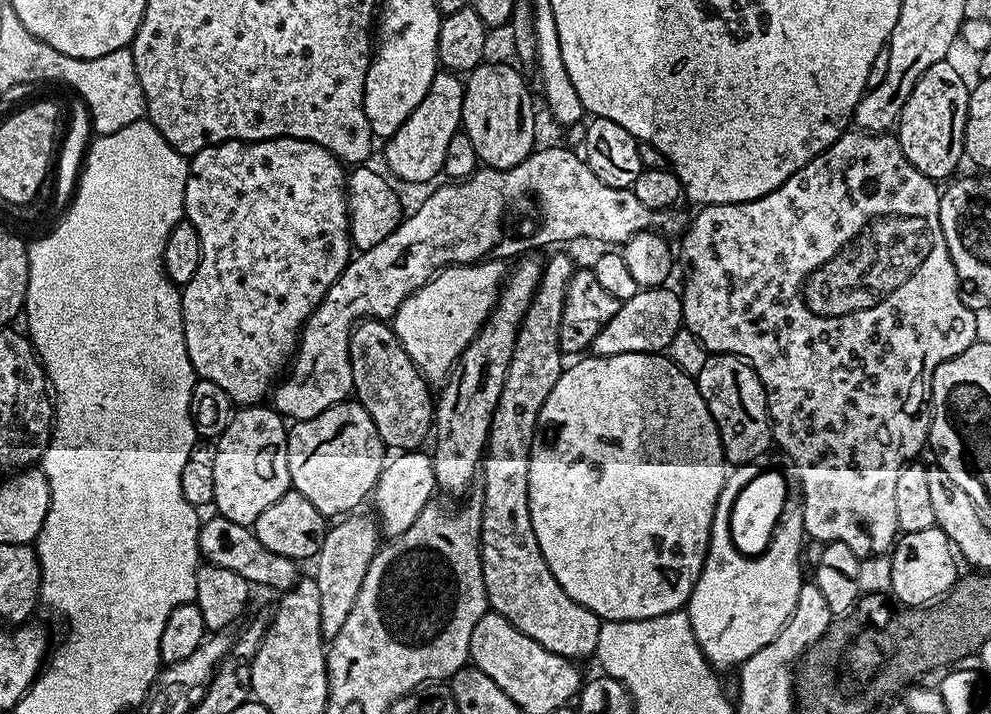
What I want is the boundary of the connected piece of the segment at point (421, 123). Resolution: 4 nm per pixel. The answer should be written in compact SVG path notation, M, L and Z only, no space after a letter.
M437 71L436 77L430 82L426 98L418 102L414 114L410 114L406 122L402 122L402 126L394 135L387 137L384 160L388 163L387 171L393 177L396 175L408 184L424 184L443 173L446 146L450 146L450 138L454 138L454 134L462 128L460 119L463 97L464 80L457 73Z

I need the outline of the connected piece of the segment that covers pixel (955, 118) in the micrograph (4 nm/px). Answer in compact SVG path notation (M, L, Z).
M945 58L934 62L934 66L930 66L922 78L918 78L914 90L910 90L910 98L906 98L906 106L900 111L898 121L902 154L906 154L908 161L919 172L937 182L947 181L960 160L965 159L964 131L970 84L964 81L963 74L950 61Z

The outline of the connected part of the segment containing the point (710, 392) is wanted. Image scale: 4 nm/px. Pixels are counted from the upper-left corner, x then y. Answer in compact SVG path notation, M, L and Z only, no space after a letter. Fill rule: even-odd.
M717 352L709 355L706 366L702 366L694 379L718 426L725 461L732 466L756 464L759 456L774 444L766 390L758 374L748 365L747 360Z

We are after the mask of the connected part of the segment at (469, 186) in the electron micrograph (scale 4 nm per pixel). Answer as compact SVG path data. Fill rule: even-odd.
M540 146L513 168L480 166L465 180L444 182L413 212L409 211L405 215L390 238L382 238L378 246L370 246L370 250L353 255L348 261L334 286L326 290L322 302L305 320L286 375L271 393L271 403L281 416L292 422L314 418L314 414L322 414L322 410L344 403L353 395L348 357L352 329L361 320L391 321L406 298L413 296L426 281L446 268L457 264L479 264L489 258L520 258L535 253L532 252L535 248L564 246L567 240L580 240L583 236L588 240L601 240L604 246L623 246L632 236L648 229L669 237L679 237L686 227L686 216L684 220L680 211L679 207L674 207L655 212L650 210L650 206L642 206L642 202L634 198L631 188L606 186L606 182L602 182L602 178L590 170L583 155L579 151L571 152L568 148Z

